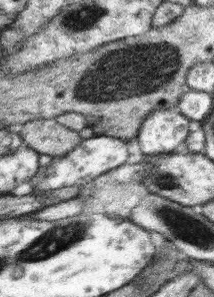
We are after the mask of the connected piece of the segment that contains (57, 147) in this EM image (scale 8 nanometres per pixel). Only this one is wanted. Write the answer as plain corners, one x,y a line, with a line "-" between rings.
53,119
36,120
19,126
18,130
26,146
52,159
63,158
86,140
80,132
67,129

